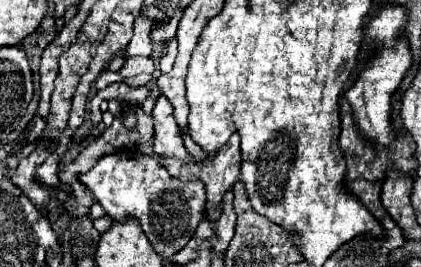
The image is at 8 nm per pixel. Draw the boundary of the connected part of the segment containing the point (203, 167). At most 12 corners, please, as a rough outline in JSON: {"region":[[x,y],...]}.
{"region":[[239,135],[203,163],[161,159],[183,181],[199,179],[207,217],[217,221],[223,197],[241,181]]}

